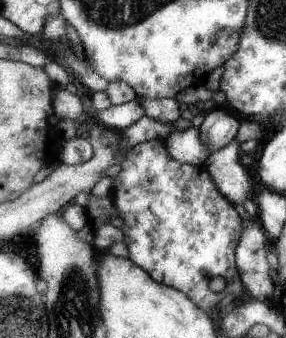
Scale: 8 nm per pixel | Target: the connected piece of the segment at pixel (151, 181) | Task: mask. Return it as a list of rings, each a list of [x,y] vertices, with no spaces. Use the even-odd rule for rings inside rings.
[[[146,141],[135,144],[127,152],[126,159],[124,159],[124,162],[121,162],[120,165],[123,170],[118,176],[113,178],[114,186],[108,196],[113,198],[113,203],[117,208],[118,222],[116,224],[120,226],[120,229],[123,229],[125,236],[123,242],[128,248],[128,258],[130,258],[133,263],[143,267],[156,282],[164,283],[165,285],[176,287],[178,290],[184,291],[184,294],[187,294],[189,299],[194,300],[201,309],[210,310],[216,307],[216,304],[218,304],[224,296],[228,296],[228,294],[234,294],[234,300],[242,300],[246,295],[244,295],[244,286],[242,286],[242,282],[240,282],[240,272],[236,267],[236,259],[234,259],[236,244],[238,244],[238,238],[240,238],[240,233],[242,232],[242,218],[232,202],[226,198],[219,190],[219,187],[216,186],[215,179],[212,178],[207,168],[202,165],[196,166],[179,163],[170,156],[167,146],[162,141]],[[216,276],[224,278],[226,283],[225,288],[219,293],[213,292],[208,285],[210,280],[216,278]]]

